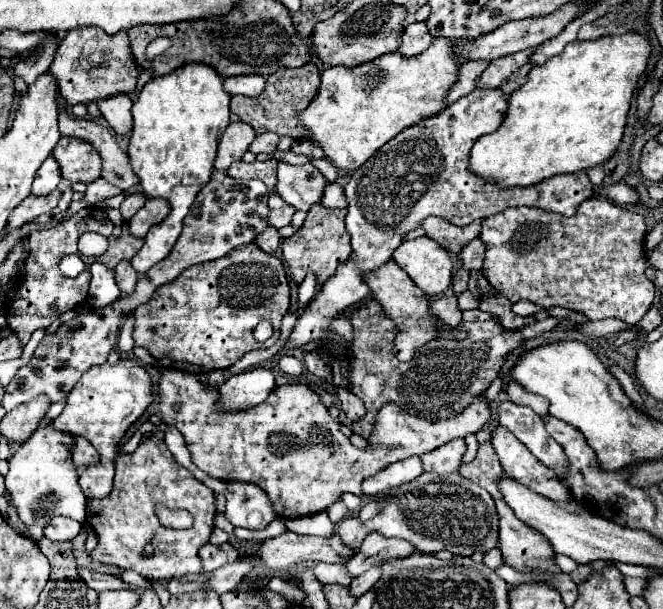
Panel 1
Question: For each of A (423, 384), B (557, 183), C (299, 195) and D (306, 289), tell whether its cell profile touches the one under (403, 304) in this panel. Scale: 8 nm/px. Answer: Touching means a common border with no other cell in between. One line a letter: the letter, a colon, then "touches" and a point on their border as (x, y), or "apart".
A: touches (398, 332)
B: touches (370, 270)
C: apart
D: apart

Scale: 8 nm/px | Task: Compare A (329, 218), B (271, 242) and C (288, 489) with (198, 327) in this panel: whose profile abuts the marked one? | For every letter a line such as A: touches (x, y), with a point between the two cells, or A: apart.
A: touches (285, 267)
B: touches (262, 249)
C: touches (183, 370)

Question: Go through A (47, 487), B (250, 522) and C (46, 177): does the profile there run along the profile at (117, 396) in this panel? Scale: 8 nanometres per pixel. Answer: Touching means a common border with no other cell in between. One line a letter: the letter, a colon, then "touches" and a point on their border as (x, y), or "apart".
A: touches (60, 430)
B: apart
C: apart

